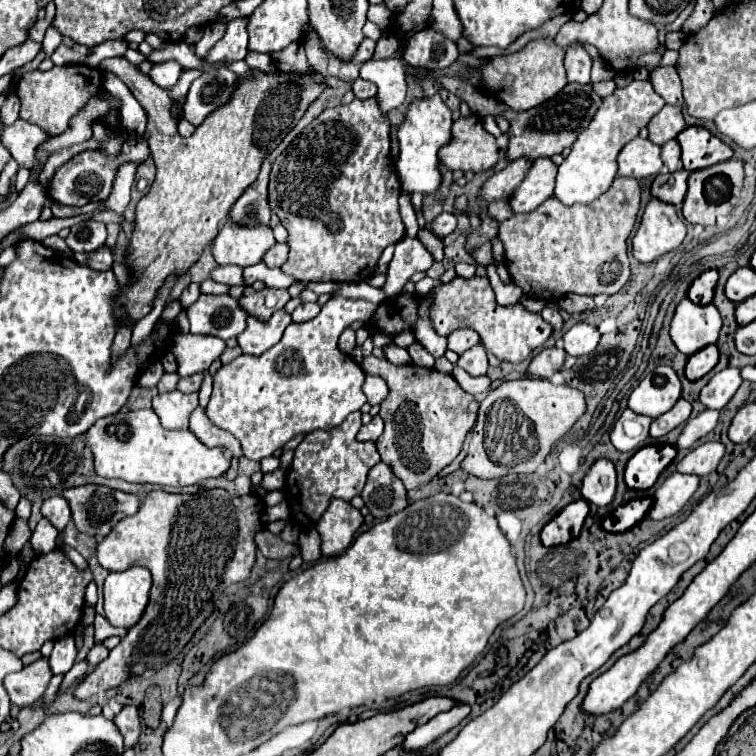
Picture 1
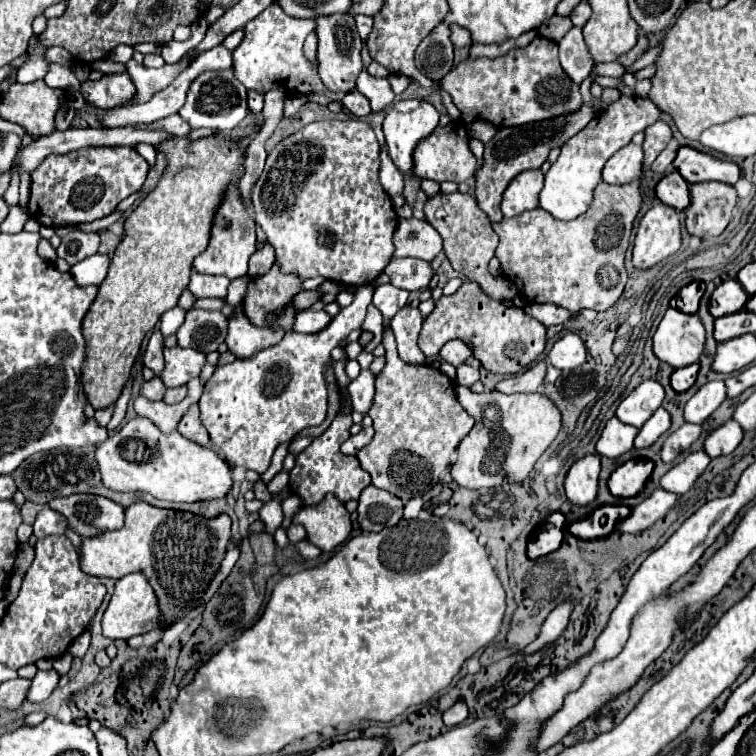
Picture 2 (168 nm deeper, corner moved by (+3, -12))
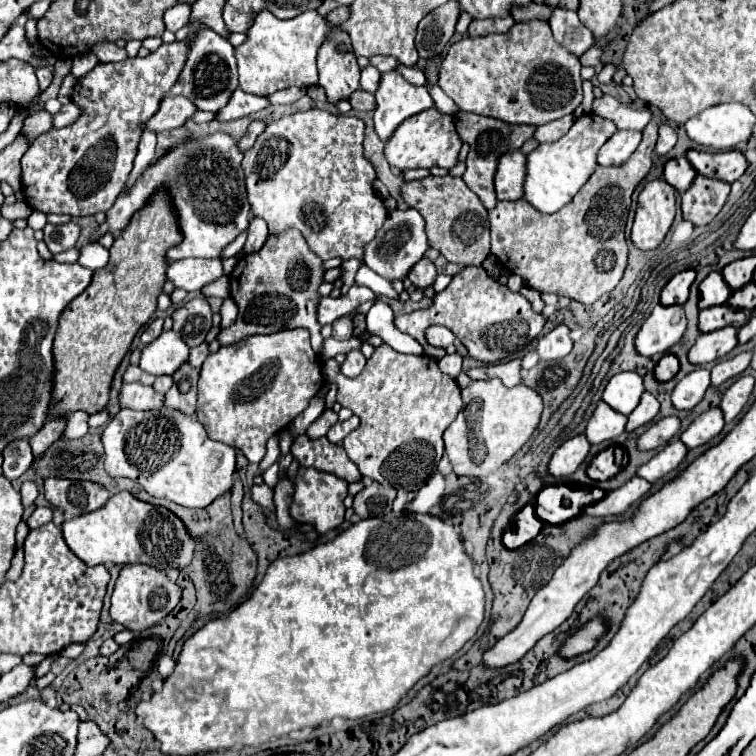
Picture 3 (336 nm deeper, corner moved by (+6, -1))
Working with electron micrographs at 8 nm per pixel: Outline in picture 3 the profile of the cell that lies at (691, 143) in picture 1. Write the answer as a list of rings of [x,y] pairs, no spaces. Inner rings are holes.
[[[688,151],[688,161],[694,165],[694,169],[712,179],[720,179],[726,183],[734,183],[740,179],[748,167],[746,157],[740,151],[720,151],[720,153],[706,153],[706,151]]]

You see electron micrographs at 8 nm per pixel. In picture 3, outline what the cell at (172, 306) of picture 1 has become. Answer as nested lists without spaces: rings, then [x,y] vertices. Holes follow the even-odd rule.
[[[152,319],[150,321],[150,325],[144,329],[144,333],[142,333],[142,343],[150,343],[150,341],[154,341],[154,337],[158,337],[162,333],[162,319]]]

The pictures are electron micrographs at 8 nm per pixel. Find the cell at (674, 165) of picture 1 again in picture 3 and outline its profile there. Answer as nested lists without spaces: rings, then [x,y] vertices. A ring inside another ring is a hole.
[[[660,121],[658,125],[658,141],[656,141],[656,153],[664,155],[676,145],[676,131],[670,127],[670,123]]]

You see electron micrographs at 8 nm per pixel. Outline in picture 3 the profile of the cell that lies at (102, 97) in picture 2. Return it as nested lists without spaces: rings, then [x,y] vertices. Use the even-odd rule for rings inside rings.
[[[174,41],[170,45],[160,45],[144,59],[134,57],[124,59],[120,63],[98,63],[90,73],[80,77],[70,95],[72,103],[82,109],[78,121],[64,129],[46,131],[38,135],[22,157],[22,191],[26,195],[26,203],[42,213],[64,213],[72,217],[108,211],[126,187],[144,125],[158,111],[160,101],[166,97],[166,93],[178,79],[184,59],[186,41]]]

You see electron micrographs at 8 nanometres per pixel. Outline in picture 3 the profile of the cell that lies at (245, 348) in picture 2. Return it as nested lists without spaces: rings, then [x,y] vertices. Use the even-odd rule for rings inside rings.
[[[226,297],[224,303],[222,303],[222,309],[220,309],[220,315],[222,315],[222,327],[230,327],[230,325],[234,325],[234,321],[236,321],[236,313],[238,313],[238,307],[234,305],[232,297]]]

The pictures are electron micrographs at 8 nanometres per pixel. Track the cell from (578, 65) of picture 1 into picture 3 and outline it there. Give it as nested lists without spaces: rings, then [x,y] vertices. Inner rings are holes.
[[[554,7],[550,19],[548,19],[554,39],[564,45],[566,49],[570,49],[574,55],[582,55],[586,49],[590,49],[594,45],[594,37],[590,33],[590,29],[586,29],[578,15],[574,11],[566,11],[562,7]]]

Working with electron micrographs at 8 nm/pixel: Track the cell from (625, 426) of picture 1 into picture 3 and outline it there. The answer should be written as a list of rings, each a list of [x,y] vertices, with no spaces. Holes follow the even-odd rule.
[[[598,401],[584,433],[590,443],[602,443],[624,433],[624,427],[626,427],[626,415],[614,411],[604,401]]]

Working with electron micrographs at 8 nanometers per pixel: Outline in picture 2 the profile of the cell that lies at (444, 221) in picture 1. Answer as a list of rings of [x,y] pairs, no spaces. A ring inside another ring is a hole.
[[[401,218],[393,242],[395,242],[393,258],[411,256],[431,262],[441,252],[439,232],[429,222],[417,218]]]

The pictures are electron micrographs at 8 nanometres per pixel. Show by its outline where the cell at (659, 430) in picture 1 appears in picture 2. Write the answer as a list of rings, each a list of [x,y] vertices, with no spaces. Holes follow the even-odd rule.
[[[659,408],[651,420],[645,422],[645,426],[639,430],[635,448],[649,448],[661,434],[665,434],[671,428],[671,414],[665,408]]]

